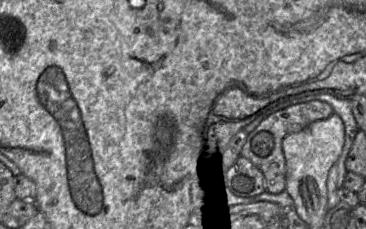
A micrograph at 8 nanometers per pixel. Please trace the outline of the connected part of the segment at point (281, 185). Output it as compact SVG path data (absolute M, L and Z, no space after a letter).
M310 101L300 103L271 114L254 131L248 134L241 150L241 156L251 161L263 173L268 193L279 194L286 187L286 163L282 147L283 139L287 135L303 130L314 121L327 119L333 113L333 108L326 102Z

